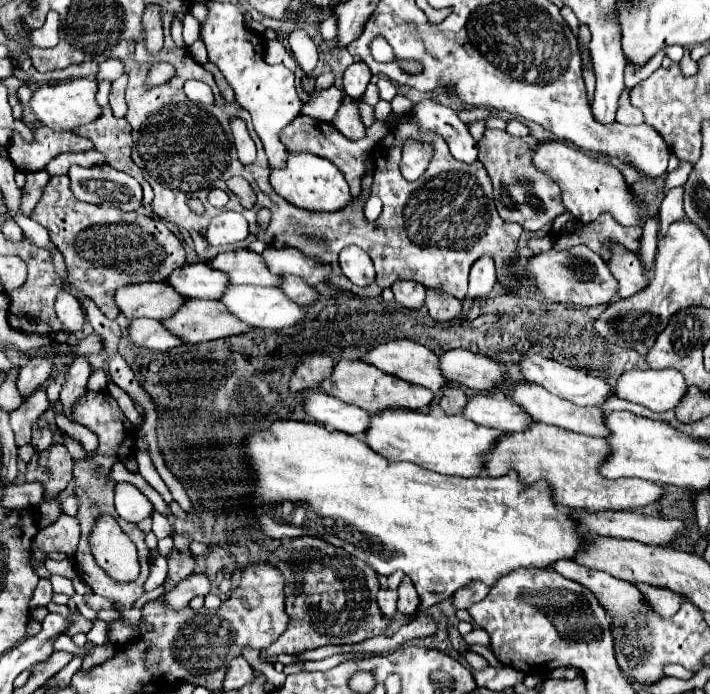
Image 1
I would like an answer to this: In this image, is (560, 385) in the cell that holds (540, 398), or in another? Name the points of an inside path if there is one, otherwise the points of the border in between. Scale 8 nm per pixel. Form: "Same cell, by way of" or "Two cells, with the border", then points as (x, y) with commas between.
Two cells, with the border (525, 382), (541, 385), (550, 393), (553, 393), (558, 397), (562, 397), (562, 399), (571, 401), (576, 405), (600, 408)

